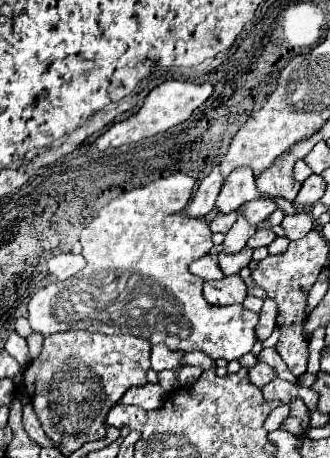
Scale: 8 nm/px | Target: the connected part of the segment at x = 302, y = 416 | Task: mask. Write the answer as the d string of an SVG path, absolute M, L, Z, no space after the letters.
M295 400L289 406L291 406L291 412L289 412L289 418L283 422L283 428L293 436L305 436L305 430L309 428L309 420L311 420L307 406L301 400Z

